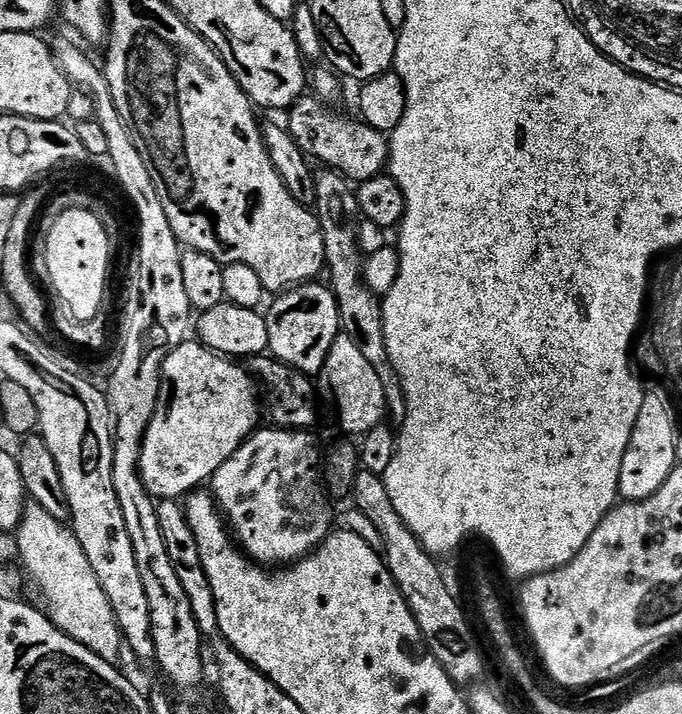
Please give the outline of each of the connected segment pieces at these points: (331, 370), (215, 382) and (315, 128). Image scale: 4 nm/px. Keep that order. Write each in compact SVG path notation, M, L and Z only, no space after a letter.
M343 334L334 338L330 352L326 354L326 362L318 373L318 388L330 403L336 407L340 415L340 424L348 432L353 432L357 438L367 436L370 430L379 426L386 416L384 406L384 391L376 381L370 362L366 362L366 354L358 350L358 342Z
M196 342L179 344L166 358L164 389L140 455L140 477L153 498L175 500L197 491L257 431L257 389L253 377L236 364Z
M303 96L289 109L286 126L299 149L313 161L320 160L356 184L378 178L387 167L389 139L363 121L328 109L317 97Z

